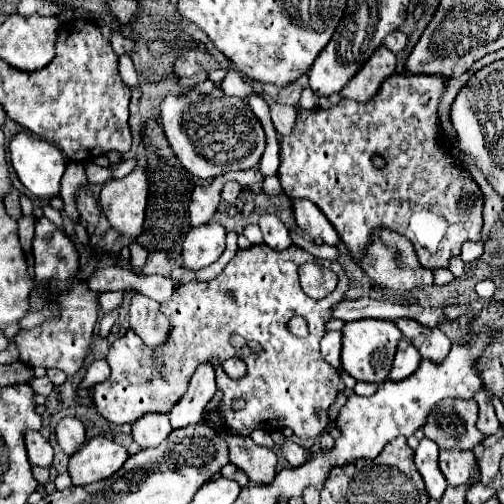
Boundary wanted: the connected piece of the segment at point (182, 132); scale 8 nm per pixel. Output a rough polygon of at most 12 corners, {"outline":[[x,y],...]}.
{"outline":[[184,89],[158,121],[200,179],[254,169],[266,147],[248,103]]}

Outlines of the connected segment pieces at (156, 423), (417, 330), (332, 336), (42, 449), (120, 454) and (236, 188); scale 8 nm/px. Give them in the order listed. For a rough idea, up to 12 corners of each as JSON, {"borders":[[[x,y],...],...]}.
{"borders":[[[148,413],[132,423],[140,447],[156,447],[170,435],[166,413]],[[398,319],[396,325],[410,341],[420,337],[424,327],[412,319]],[[340,331],[320,341],[322,359],[340,369]],[[40,431],[24,433],[28,459],[34,465],[50,467],[52,445]],[[94,437],[70,457],[72,485],[114,475],[128,453],[120,443]],[[236,181],[224,183],[220,197],[234,203],[240,185]]]}

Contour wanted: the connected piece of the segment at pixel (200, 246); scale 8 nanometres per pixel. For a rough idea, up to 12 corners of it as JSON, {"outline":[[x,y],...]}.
{"outline":[[218,223],[190,229],[182,267],[200,271],[224,251]]}

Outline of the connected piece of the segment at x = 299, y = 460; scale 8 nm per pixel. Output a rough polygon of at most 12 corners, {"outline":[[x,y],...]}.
{"outline":[[294,441],[282,445],[282,455],[290,467],[306,461],[306,449]]}

